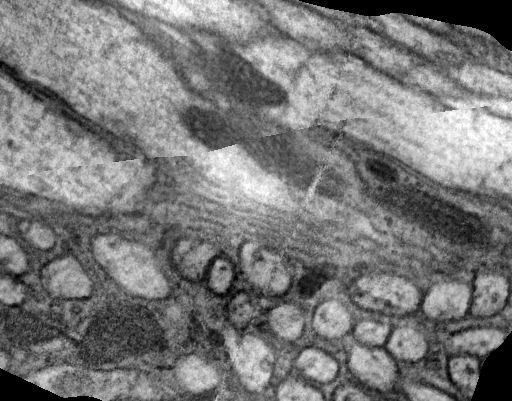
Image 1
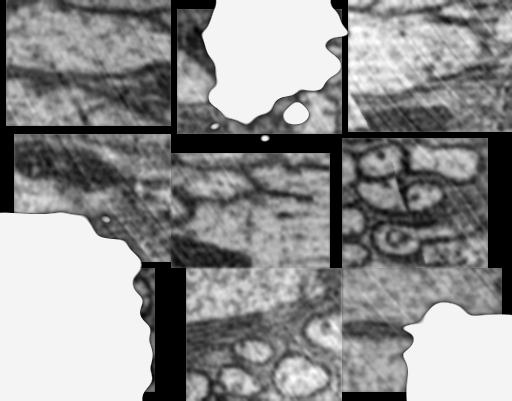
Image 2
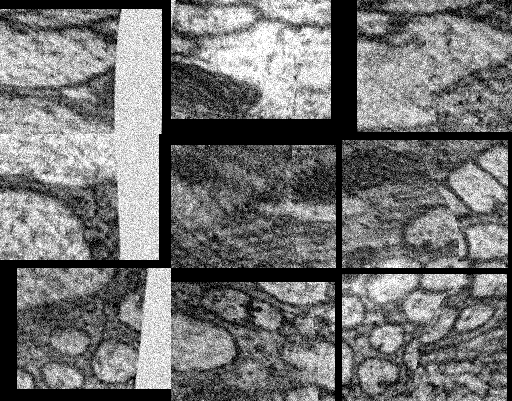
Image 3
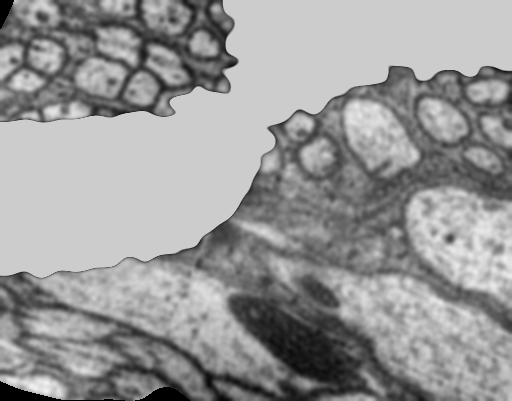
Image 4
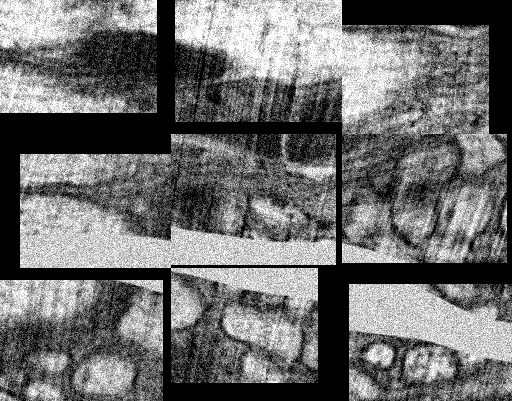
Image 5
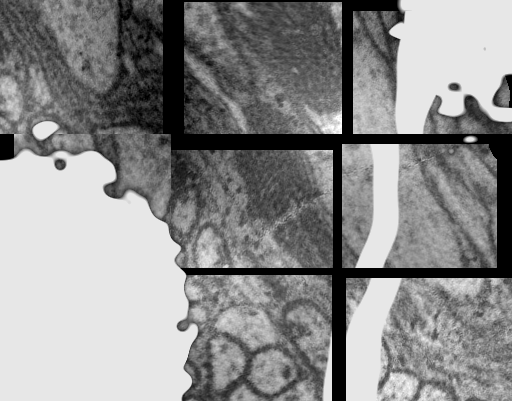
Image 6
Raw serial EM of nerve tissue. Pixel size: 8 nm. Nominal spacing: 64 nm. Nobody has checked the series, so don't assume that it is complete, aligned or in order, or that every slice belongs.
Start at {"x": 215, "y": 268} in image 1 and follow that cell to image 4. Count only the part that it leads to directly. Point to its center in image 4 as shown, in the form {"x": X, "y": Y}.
{"x": 299, "y": 126}

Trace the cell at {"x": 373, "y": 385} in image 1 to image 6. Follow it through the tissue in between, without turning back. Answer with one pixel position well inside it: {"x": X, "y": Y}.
{"x": 230, "y": 359}

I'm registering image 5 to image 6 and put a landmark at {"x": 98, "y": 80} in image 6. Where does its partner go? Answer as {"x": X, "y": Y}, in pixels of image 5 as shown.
{"x": 77, "y": 288}

